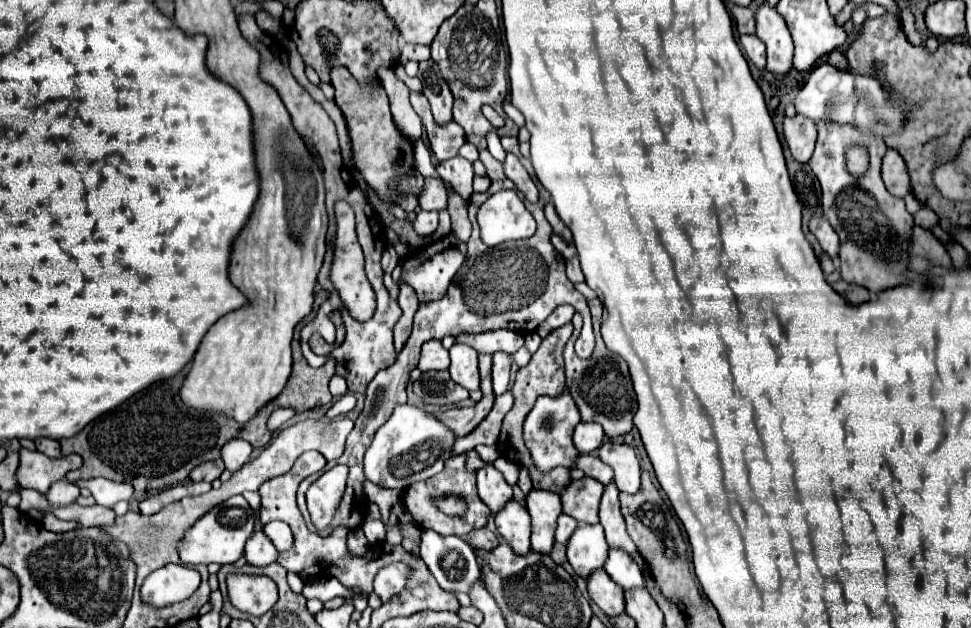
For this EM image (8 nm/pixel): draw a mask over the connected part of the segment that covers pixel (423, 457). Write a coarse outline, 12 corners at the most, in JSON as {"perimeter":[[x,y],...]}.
{"perimeter":[[397,405],[365,453],[365,477],[405,491],[449,459],[453,433]]}

